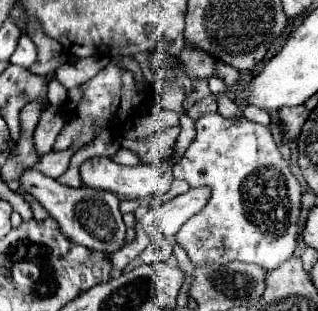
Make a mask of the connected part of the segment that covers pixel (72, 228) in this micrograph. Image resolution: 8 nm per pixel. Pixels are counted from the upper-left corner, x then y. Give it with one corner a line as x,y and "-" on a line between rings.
26,169
20,175
20,185
42,203
42,207
48,211
48,215
58,223
62,235
70,239
72,243
78,243
86,249
112,255
126,243
126,225
122,221
122,213
118,209
118,197
110,191
92,189
92,187
66,187
60,185
56,179
50,179
42,175
40,171

